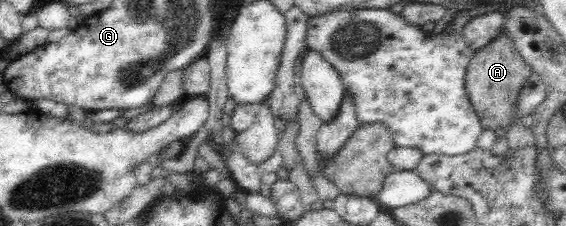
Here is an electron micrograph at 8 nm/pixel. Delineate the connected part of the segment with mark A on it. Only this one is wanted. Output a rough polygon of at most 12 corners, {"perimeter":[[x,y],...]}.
{"perimeter":[[505,30],[474,52],[465,90],[482,131],[520,122],[532,72]]}

